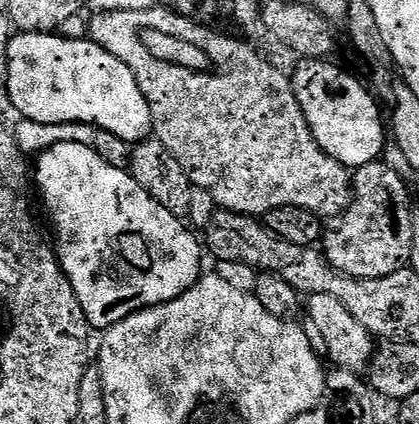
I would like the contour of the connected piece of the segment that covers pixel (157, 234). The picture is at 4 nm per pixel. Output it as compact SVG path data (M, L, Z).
M75 143L55 144L45 151L41 151L37 158L35 167L33 163L33 183L39 186L39 195L43 198L43 203L47 206L47 211L51 214L51 223L55 226L55 243L54 250L57 252L57 258L60 268L71 285L71 292L75 294L75 301L78 310L87 318L87 323L91 327L100 327L106 329L114 327L122 319L129 318L136 311L144 311L147 307L160 307L163 303L173 301L177 296L183 295L201 278L199 272L199 247L195 244L195 239L186 231L185 228L179 227L179 223L174 219L172 212L166 206L160 205L151 198L146 187L142 187L138 178L130 170L113 168L101 159L93 147Z

